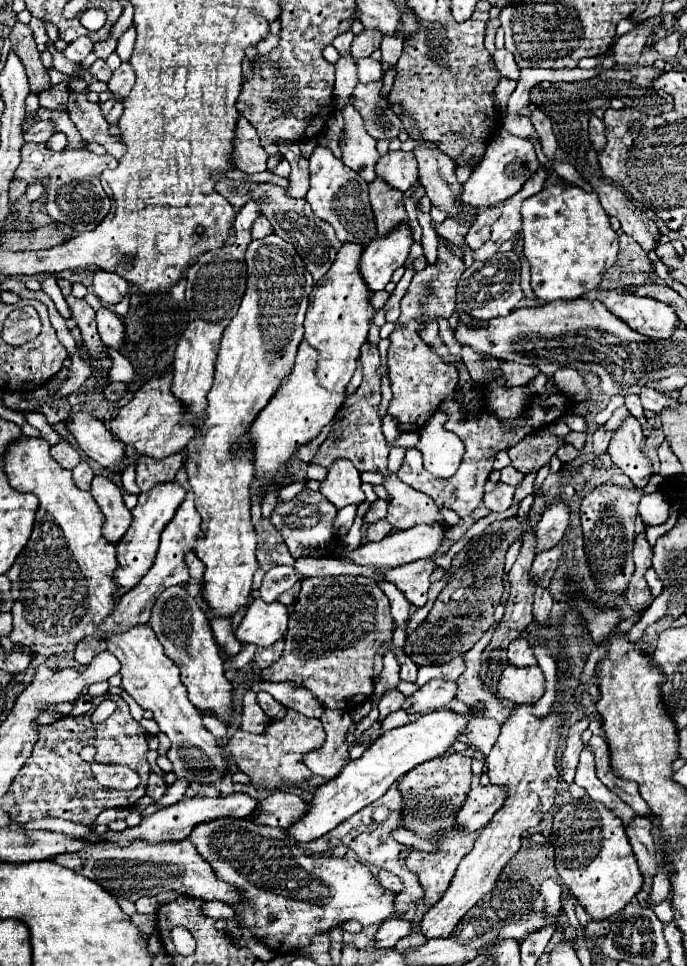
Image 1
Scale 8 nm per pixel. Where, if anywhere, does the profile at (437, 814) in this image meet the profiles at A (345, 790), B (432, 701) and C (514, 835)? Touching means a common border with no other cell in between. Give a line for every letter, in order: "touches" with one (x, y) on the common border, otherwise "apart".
A: touches (418, 765)
B: apart
C: touches (455, 871)

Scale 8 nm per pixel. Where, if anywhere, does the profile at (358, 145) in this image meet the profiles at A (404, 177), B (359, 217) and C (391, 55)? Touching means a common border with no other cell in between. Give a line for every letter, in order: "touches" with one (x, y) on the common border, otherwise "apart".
A: touches (375, 165)
B: touches (354, 171)
C: apart

